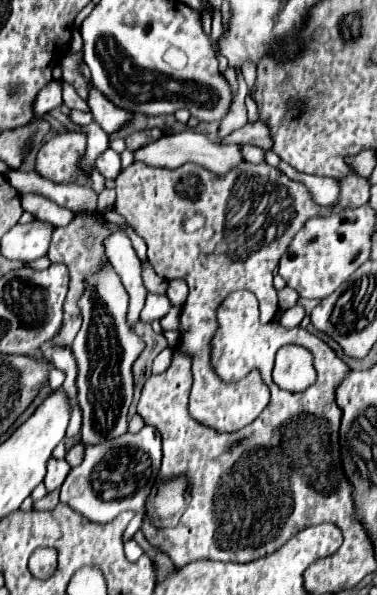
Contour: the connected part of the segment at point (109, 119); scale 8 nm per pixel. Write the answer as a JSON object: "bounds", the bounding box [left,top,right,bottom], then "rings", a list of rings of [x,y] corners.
{"bounds":[79,63,132,134],"rings":[[[79,63],[79,71],[85,75],[85,79],[89,81],[91,89],[89,89],[89,97],[87,97],[87,105],[91,109],[93,119],[101,125],[102,129],[108,134],[117,132],[132,118],[132,113],[113,105],[99,89],[95,89],[91,77],[89,77],[89,69],[85,67],[85,63]]]}

